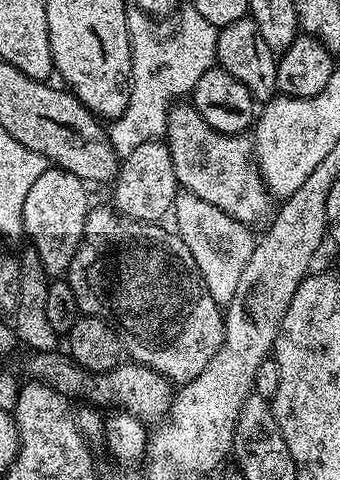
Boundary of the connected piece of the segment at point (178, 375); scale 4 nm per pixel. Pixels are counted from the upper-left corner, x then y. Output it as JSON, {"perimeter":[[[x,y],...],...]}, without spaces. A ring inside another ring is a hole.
{"perimeter":[[[89,207],[88,217],[86,218],[86,230],[84,231],[84,240],[80,243],[80,248],[74,254],[70,262],[66,279],[68,285],[74,290],[74,298],[78,302],[81,313],[85,316],[97,316],[100,320],[105,320],[116,329],[116,335],[120,338],[123,351],[128,352],[133,361],[137,364],[144,364],[150,370],[168,377],[173,385],[180,386],[192,379],[194,376],[200,376],[206,370],[206,366],[218,354],[218,350],[224,342],[224,317],[222,315],[221,305],[217,304],[216,299],[210,294],[210,290],[204,284],[200,276],[200,271],[196,268],[194,254],[190,250],[188,240],[185,237],[175,236],[172,232],[160,228],[156,222],[141,222],[138,220],[128,220],[119,212],[108,208]]]}

